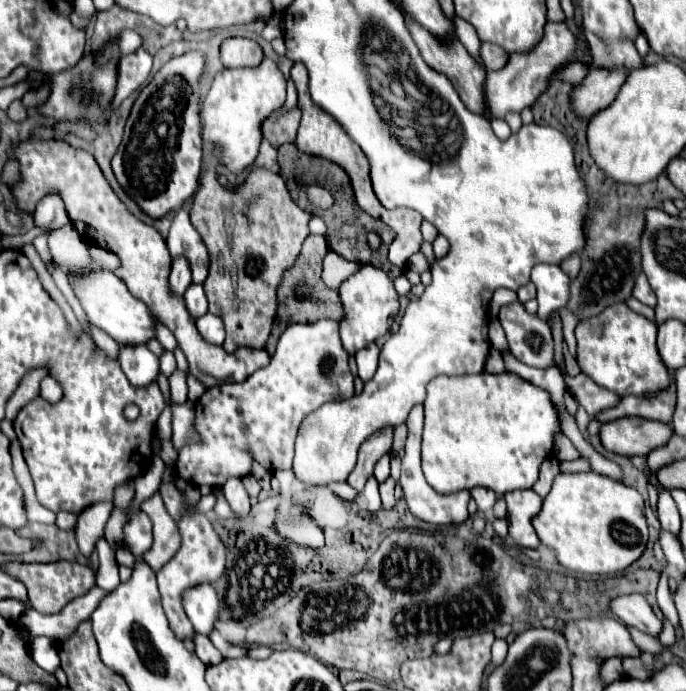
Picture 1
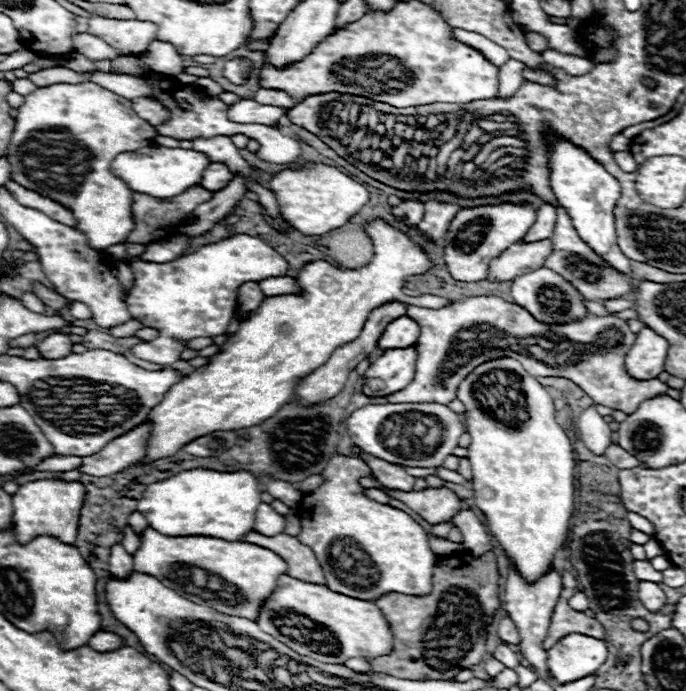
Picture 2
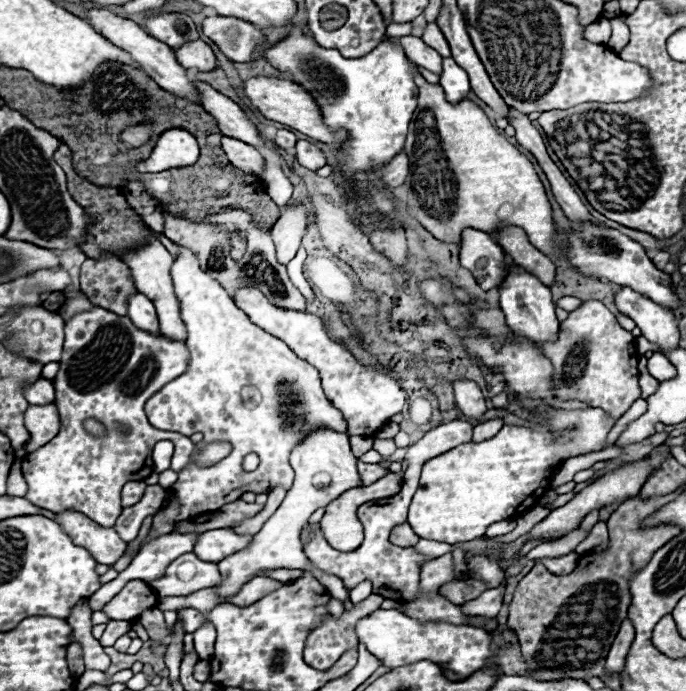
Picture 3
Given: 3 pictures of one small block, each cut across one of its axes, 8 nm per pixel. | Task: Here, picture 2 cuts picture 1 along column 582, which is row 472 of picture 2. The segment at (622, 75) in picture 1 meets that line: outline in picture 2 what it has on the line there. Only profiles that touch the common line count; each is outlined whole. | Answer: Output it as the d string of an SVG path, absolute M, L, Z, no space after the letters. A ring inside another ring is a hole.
M144 422L140 424L140 428L134 428L132 432L126 432L124 436L118 436L116 440L108 442L100 452L86 456L78 470L96 478L122 472L144 456L144 442L148 434L150 422Z

